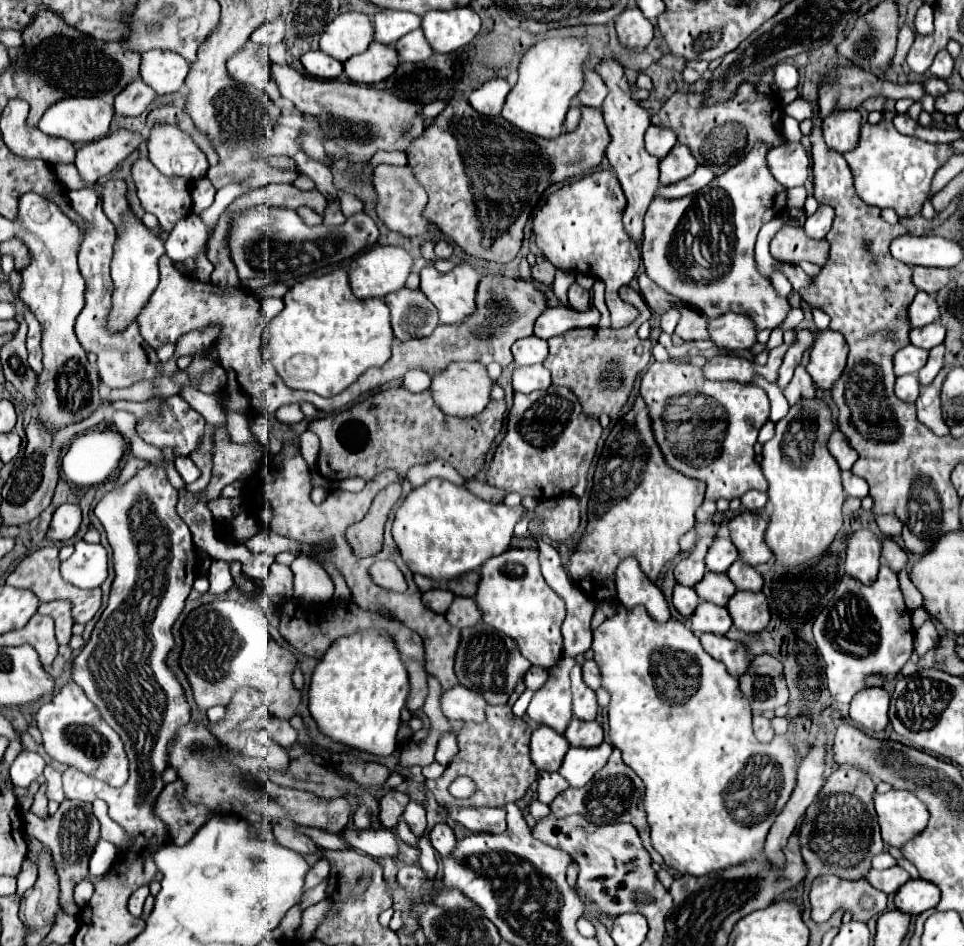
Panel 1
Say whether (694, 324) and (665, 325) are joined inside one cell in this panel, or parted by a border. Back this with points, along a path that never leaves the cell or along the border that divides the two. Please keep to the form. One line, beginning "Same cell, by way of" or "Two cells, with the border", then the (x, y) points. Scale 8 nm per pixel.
Two cells, with the border (672, 307), (680, 312), (680, 318), (677, 327), (675, 328), (674, 334)

